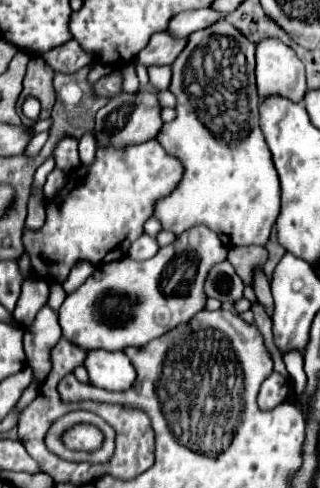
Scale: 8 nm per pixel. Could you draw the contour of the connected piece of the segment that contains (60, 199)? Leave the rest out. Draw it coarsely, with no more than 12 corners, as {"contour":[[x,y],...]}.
{"contour":[[155,139],[99,149],[23,229],[33,273],[127,255],[183,175]]}

